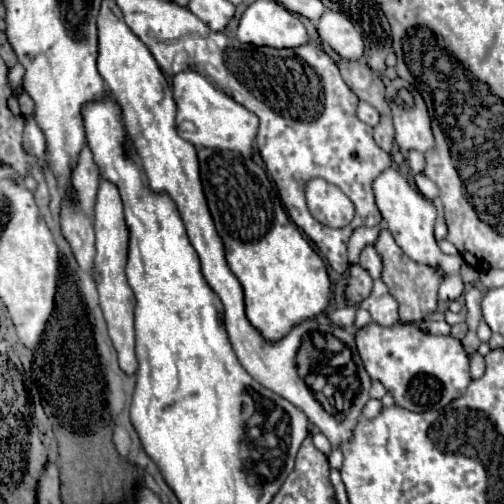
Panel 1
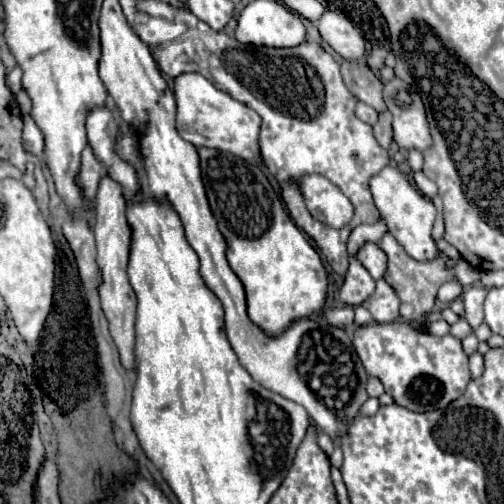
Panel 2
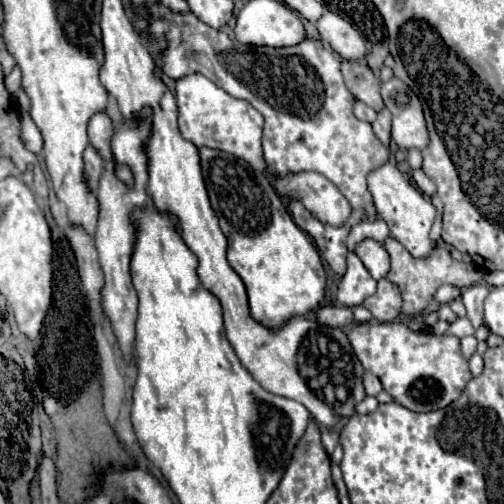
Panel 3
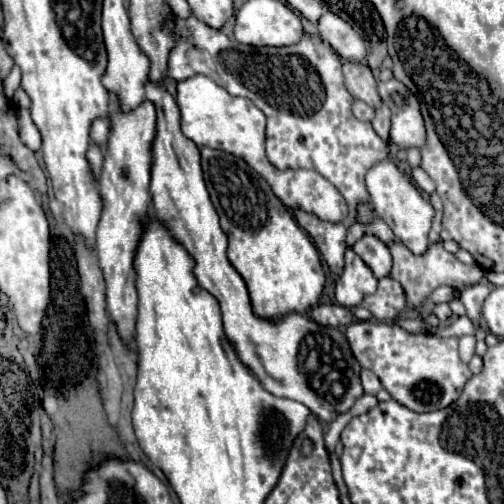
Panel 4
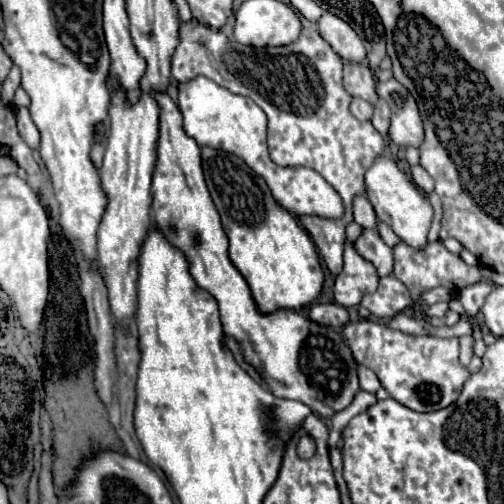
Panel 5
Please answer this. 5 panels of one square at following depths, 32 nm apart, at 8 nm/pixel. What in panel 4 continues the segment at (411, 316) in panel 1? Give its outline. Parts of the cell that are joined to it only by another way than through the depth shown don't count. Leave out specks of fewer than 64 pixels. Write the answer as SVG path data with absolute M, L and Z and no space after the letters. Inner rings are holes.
M402 242L392 244L390 252L392 252L392 258L394 258L394 266L392 266L390 278L398 280L404 286L406 298L408 298L408 306L406 308L420 306L426 300L426 296L438 286L452 286L456 290L464 290L464 288L468 288L468 286L472 286L472 284L476 284L476 282L480 282L484 278L480 266L462 264L454 254L444 250L444 246L440 242L430 244L424 254L410 252Z

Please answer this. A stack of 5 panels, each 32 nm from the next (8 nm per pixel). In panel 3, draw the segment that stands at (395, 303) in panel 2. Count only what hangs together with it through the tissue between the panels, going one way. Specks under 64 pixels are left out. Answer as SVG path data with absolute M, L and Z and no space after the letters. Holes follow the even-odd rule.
M382 278L378 282L376 294L366 298L366 308L372 312L372 316L378 322L392 322L400 316L402 310L402 294L396 284L392 284L388 278Z

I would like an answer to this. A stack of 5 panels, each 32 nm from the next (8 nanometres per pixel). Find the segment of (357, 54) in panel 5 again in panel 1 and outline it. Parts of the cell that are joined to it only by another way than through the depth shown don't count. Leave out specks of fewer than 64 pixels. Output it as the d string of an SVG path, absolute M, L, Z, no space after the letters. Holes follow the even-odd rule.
M326 10L318 20L320 38L332 46L346 60L360 60L364 54L364 40L354 24L340 12Z

